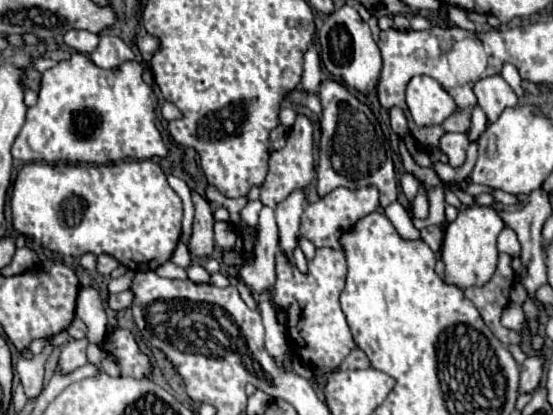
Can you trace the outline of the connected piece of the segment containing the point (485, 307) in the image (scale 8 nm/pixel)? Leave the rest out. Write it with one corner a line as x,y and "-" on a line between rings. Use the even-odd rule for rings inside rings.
508,254
498,256
498,266
494,276
484,286
466,288
464,296
478,308
484,324
492,330
492,334
502,344
520,344
520,334
514,330
508,330
500,324
500,314
504,306
508,304
508,292
512,288
512,258

